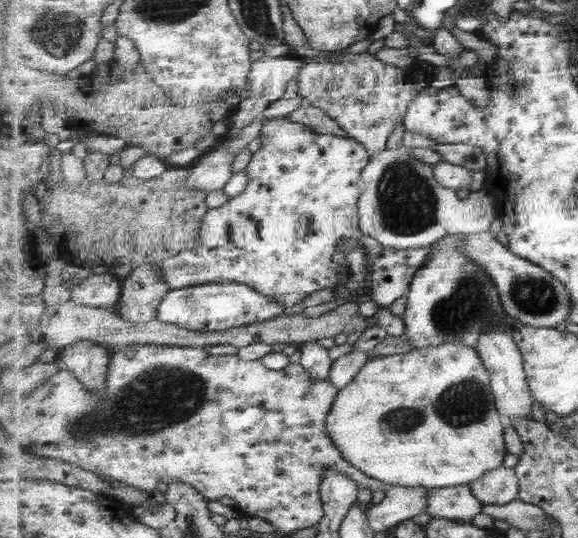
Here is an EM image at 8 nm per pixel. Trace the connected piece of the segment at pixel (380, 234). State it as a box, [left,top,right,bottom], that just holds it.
[360,148,497,249]

